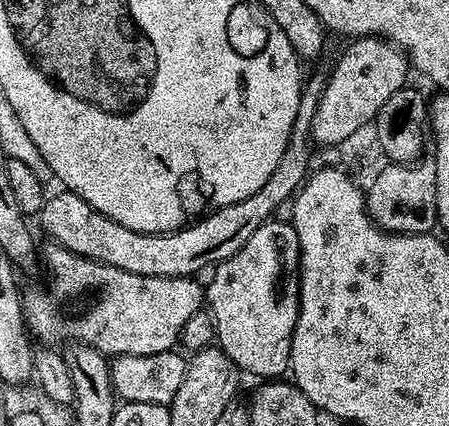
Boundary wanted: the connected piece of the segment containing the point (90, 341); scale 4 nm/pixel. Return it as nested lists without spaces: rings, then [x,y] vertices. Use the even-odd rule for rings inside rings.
[[[54,242],[48,243],[48,248],[41,252],[41,264],[47,267],[47,281],[44,282],[40,288],[31,288],[22,293],[21,299],[23,301],[23,319],[29,329],[30,335],[34,337],[40,345],[43,346],[60,346],[59,344],[70,345],[74,342],[79,346],[86,346],[89,348],[96,348],[101,355],[108,358],[117,356],[144,356],[145,354],[161,354],[162,352],[172,351],[179,344],[179,335],[185,326],[185,322],[189,322],[189,318],[193,318],[193,314],[197,314],[205,304],[205,288],[198,279],[190,276],[178,276],[177,278],[165,278],[164,276],[142,276],[141,274],[133,274],[121,270],[117,266],[109,266],[102,264],[96,260],[90,260],[84,256],[78,256],[68,250],[62,248],[60,244]]]

